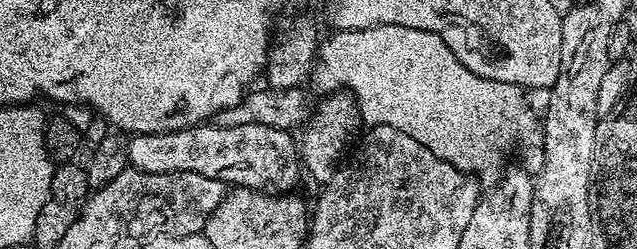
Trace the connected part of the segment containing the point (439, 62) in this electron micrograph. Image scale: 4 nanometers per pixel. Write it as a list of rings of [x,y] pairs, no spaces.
[[[372,26],[364,30],[337,30],[321,41],[317,59],[309,74],[309,83],[321,94],[329,94],[338,89],[348,90],[358,106],[361,123],[366,126],[383,124],[396,126],[404,134],[412,134],[416,142],[428,146],[436,158],[456,166],[461,172],[473,174],[479,181],[494,182],[503,171],[502,159],[513,144],[518,144],[522,155],[521,167],[534,174],[544,162],[544,134],[542,120],[534,117],[530,104],[526,101],[527,93],[515,84],[492,82],[472,74],[452,50],[436,34],[428,30],[412,30],[412,26]]]

